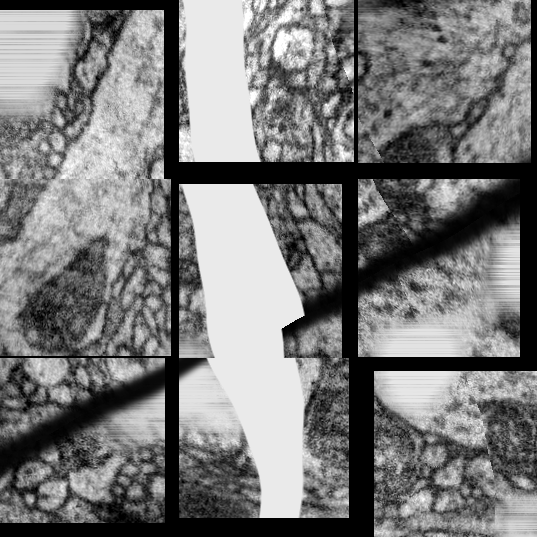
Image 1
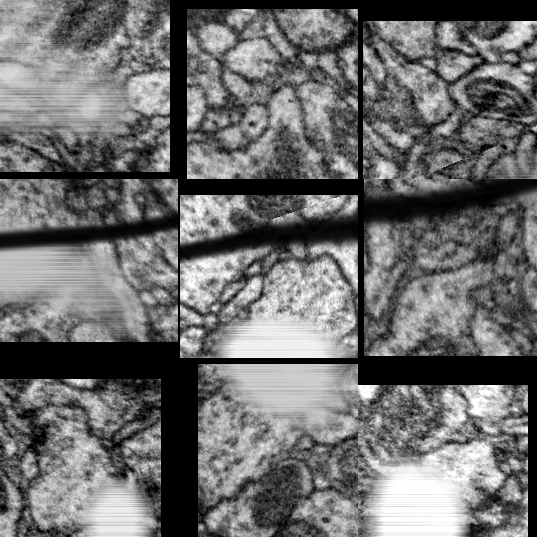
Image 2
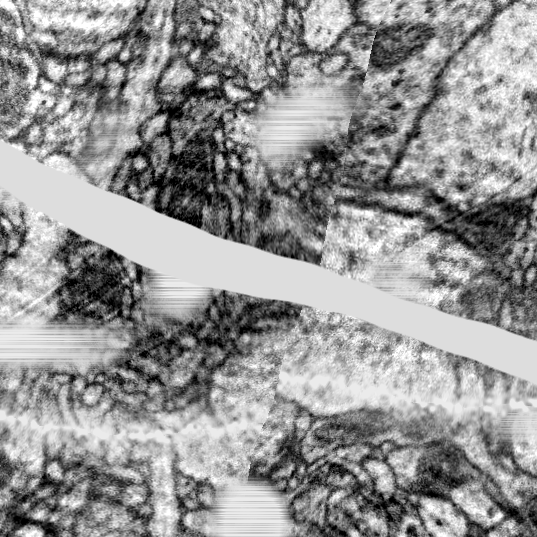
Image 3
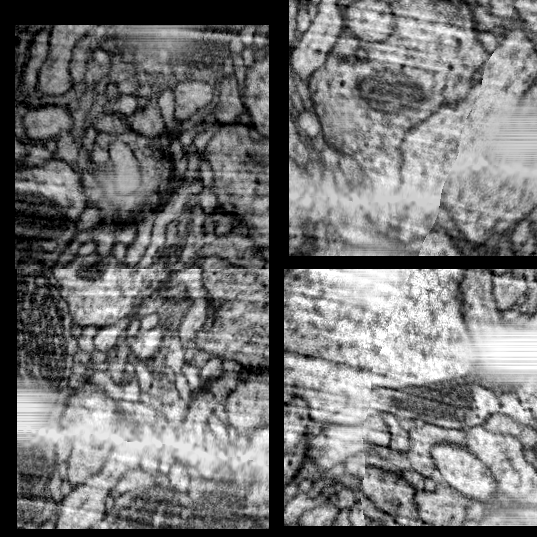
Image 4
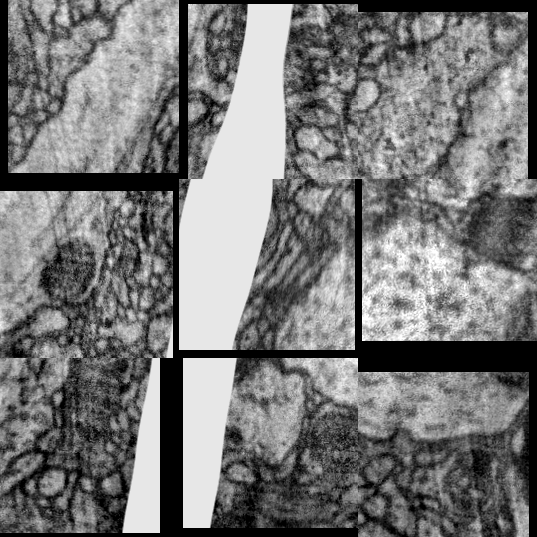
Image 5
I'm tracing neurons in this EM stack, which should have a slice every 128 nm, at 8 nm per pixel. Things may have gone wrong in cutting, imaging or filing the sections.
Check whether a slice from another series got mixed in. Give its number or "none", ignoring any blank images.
2

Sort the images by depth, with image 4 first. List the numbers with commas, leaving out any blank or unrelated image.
4, 3, 5, 1

